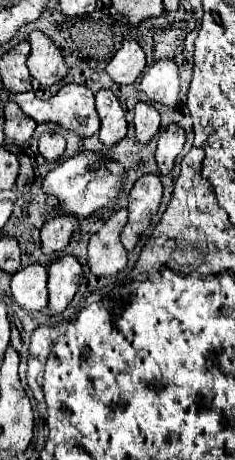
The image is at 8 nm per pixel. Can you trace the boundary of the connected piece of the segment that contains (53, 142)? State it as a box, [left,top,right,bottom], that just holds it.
[39,130,65,160]

